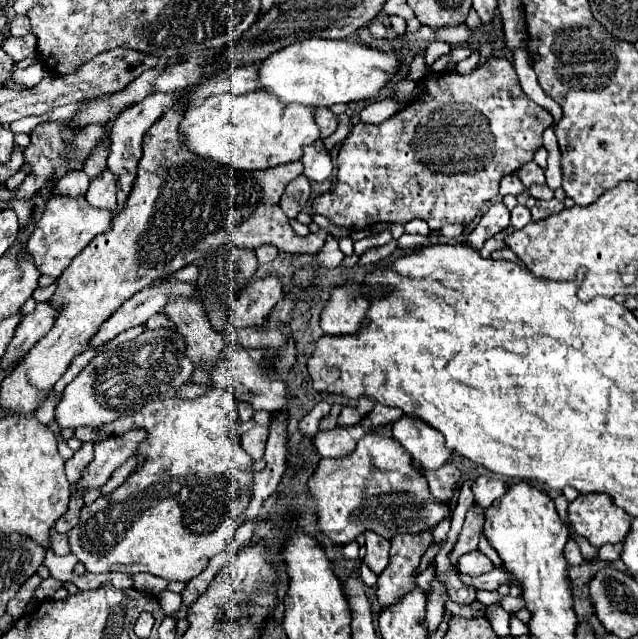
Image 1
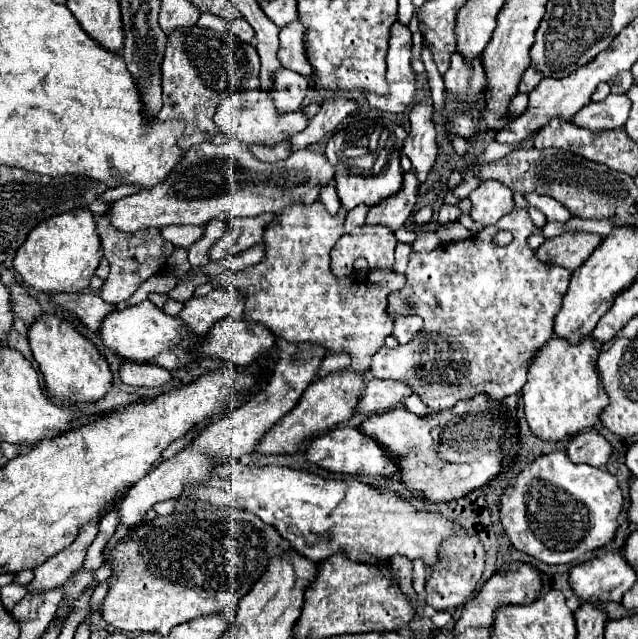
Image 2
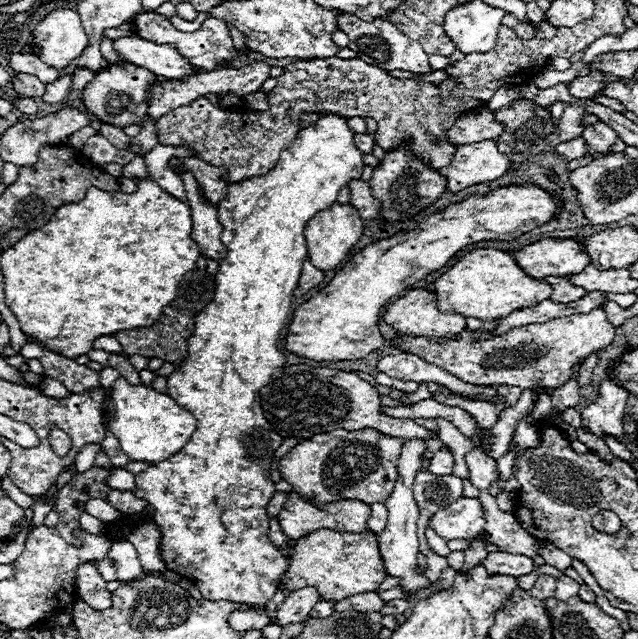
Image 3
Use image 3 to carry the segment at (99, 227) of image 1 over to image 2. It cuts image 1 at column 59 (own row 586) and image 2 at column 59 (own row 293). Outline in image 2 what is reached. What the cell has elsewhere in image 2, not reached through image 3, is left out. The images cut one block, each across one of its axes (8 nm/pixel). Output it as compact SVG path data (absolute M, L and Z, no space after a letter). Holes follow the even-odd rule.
M86 210L64 212L48 222L42 222L28 234L24 246L16 252L12 268L18 272L22 282L40 292L82 292L90 286L90 278L100 264L98 256L100 238L96 232L94 216Z

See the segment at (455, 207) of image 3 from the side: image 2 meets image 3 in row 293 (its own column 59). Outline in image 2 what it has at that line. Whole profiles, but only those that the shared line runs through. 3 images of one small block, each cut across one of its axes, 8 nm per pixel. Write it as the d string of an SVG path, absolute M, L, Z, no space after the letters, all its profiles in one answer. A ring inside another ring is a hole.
M44 314L40 322L36 322L36 326L28 328L28 342L34 352L34 360L38 362L38 368L44 374L48 398L60 404L88 404L96 402L112 388L112 372L108 368L106 358L88 338L76 332L74 326L70 326L66 320L54 314Z

